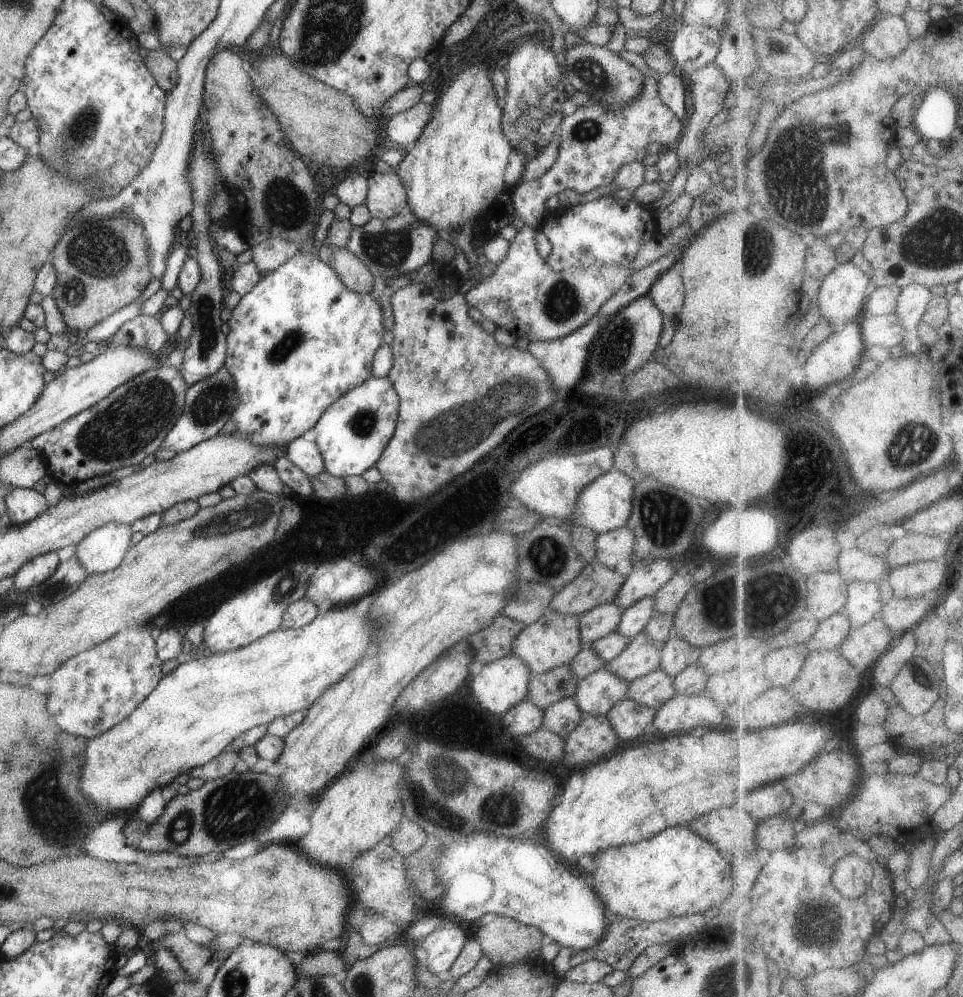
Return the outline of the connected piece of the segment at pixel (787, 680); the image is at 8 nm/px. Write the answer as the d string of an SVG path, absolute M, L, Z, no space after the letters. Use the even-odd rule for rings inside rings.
M808 644L774 650L768 656L768 676L774 680L776 686L790 688L798 680L808 658L810 658Z

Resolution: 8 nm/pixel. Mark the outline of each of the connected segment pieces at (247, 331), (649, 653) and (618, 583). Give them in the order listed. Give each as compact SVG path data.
M317 249L309 252L299 250L287 263L281 264L276 270L268 271L260 282L240 300L232 310L232 316L228 321L230 332L226 335L227 353L224 366L232 373L233 382L237 390L237 406L234 408L231 420L237 422L237 430L234 432L243 437L249 436L253 443L263 445L280 445L284 447L290 441L302 436L305 432L312 431L317 420L334 404L344 393L356 388L371 376L374 353L383 345L382 312L377 300L370 294L363 295L348 290L340 277L330 266L320 260Z
M642 632L632 638L628 646L613 658L606 668L632 682L635 678L650 674L659 668L661 650L662 646Z
M602 563L588 564L572 582L556 592L549 608L560 614L580 616L601 604L612 603L625 580L626 576Z

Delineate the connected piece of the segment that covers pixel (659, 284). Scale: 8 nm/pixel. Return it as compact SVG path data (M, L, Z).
M672 265L662 276L659 276L647 295L664 317L678 318L683 307L685 286L677 265Z

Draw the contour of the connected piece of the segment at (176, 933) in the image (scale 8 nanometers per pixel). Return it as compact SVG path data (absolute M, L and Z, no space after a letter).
M176 919L168 920L168 934L160 940L160 944L167 946L174 953L188 979L198 981L198 976L202 968L210 962L212 953L208 947L190 941L186 937L184 925Z

